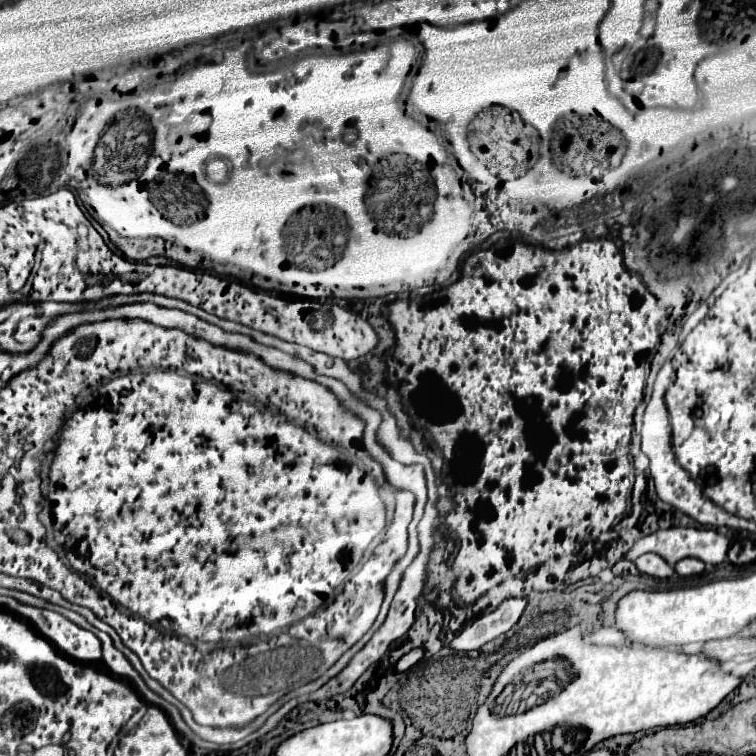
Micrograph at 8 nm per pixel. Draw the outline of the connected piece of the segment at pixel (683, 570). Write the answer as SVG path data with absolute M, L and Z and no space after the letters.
M682 559L674 565L674 571L680 577L692 577L692 575L700 575L704 571L704 563L700 559Z

